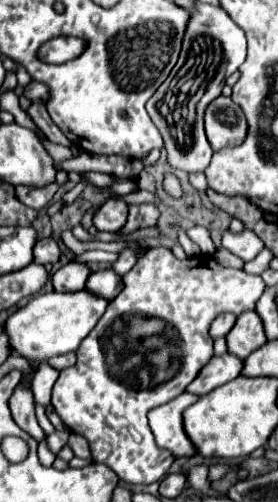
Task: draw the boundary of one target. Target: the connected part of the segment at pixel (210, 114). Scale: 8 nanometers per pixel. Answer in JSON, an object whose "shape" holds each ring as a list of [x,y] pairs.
{"shape":[[[216,97],[206,109],[206,135],[214,151],[240,145],[248,125],[240,107],[230,97]]]}

